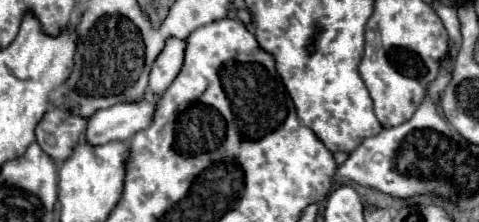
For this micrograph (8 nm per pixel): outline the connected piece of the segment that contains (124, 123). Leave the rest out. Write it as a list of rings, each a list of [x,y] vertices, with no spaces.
[[[142,98],[138,102],[120,102],[106,110],[98,110],[88,120],[86,140],[90,144],[106,144],[112,140],[130,140],[136,132],[154,120],[156,102]]]

